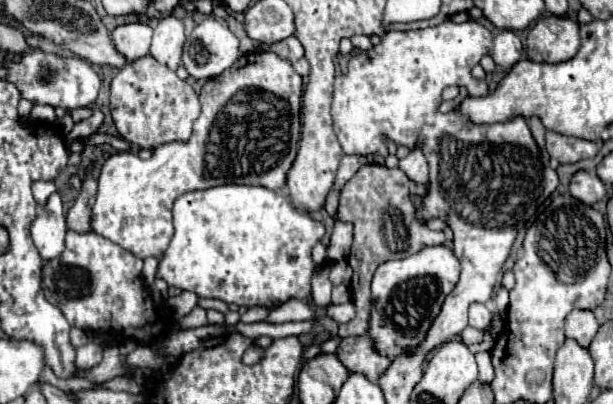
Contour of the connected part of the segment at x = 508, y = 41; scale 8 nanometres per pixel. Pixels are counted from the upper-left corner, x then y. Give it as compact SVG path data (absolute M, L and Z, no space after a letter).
M500 30L498 36L494 38L494 50L492 50L492 60L502 66L502 68L512 68L524 54L520 38L510 32L510 30Z

